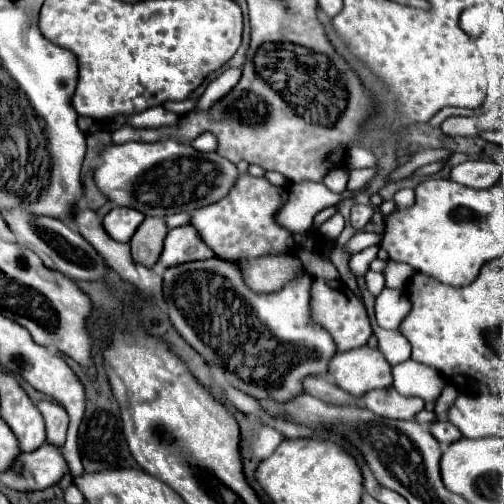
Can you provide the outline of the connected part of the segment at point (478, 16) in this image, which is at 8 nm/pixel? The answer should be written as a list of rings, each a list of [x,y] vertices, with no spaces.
[[[477,4],[477,6],[471,6],[467,8],[461,18],[459,18],[459,26],[461,30],[471,36],[471,38],[479,38],[483,28],[485,28],[485,22],[487,22],[487,8]]]

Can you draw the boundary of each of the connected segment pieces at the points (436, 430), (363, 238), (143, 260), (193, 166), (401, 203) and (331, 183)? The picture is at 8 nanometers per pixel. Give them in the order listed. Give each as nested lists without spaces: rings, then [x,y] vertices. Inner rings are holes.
[[[437,420],[431,424],[431,434],[441,442],[441,444],[453,444],[459,438],[463,438],[463,434],[449,422],[449,420]]]
[[[359,232],[355,234],[347,246],[343,246],[345,252],[349,254],[355,254],[355,252],[361,252],[363,248],[367,246],[373,246],[373,244],[379,244],[379,240],[383,238],[383,234],[375,234],[375,232]]]
[[[145,218],[129,242],[133,260],[137,264],[145,264],[145,266],[153,268],[161,256],[163,238],[167,232],[169,230],[161,218]]]
[[[165,138],[159,142],[127,142],[127,144],[109,144],[99,152],[99,166],[93,170],[93,180],[97,188],[107,196],[109,202],[117,206],[135,208],[145,216],[167,216],[175,212],[193,212],[195,208],[203,208],[227,196],[239,172],[233,162],[217,156],[217,152],[197,152],[189,144]]]
[[[403,188],[393,196],[393,202],[395,202],[395,210],[405,210],[405,208],[413,206],[415,192],[411,188]]]
[[[335,168],[331,170],[325,178],[323,178],[323,184],[333,190],[333,192],[343,192],[345,186],[347,186],[347,178],[349,178],[349,170],[347,168]]]

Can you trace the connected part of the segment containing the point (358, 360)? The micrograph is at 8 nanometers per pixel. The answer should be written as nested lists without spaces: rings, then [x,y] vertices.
[[[369,346],[335,354],[329,362],[327,376],[355,398],[375,388],[389,388],[393,382],[391,366],[377,348]]]

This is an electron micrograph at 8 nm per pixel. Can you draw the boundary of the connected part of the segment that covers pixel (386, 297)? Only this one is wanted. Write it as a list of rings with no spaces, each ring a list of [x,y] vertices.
[[[383,288],[375,298],[375,320],[385,330],[399,330],[401,320],[411,312],[411,302],[401,290]]]

